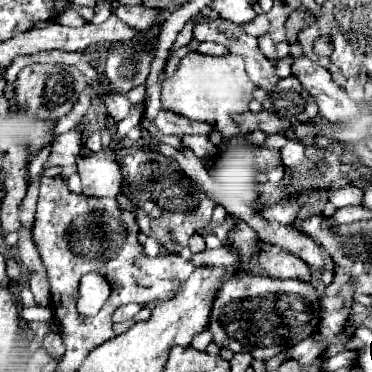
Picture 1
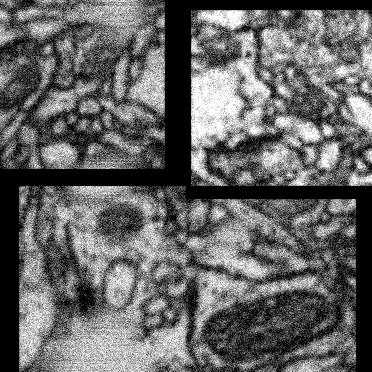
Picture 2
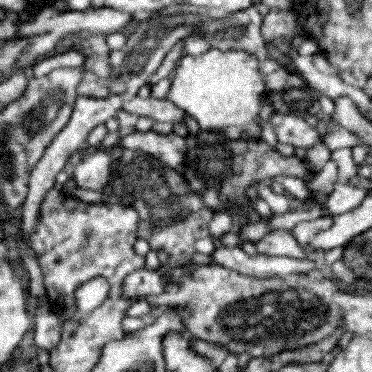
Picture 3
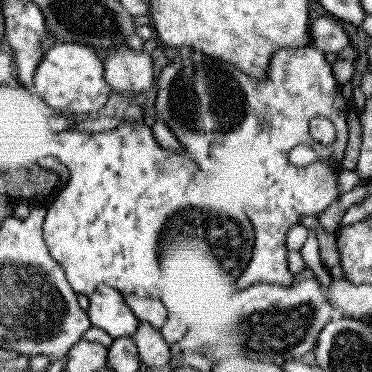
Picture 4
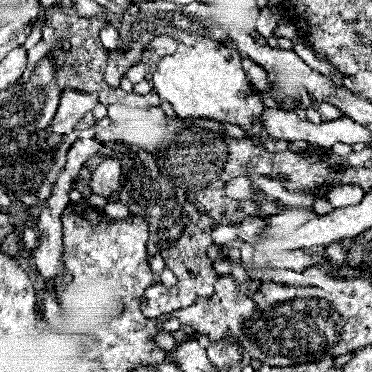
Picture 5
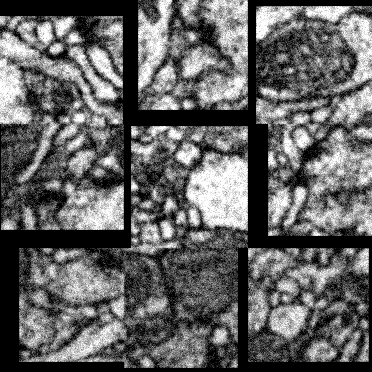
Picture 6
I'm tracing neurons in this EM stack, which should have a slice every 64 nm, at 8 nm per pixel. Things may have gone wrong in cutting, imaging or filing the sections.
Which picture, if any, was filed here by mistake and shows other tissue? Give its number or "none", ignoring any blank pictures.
4

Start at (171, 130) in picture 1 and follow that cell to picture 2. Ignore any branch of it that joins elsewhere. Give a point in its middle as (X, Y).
(130, 115)

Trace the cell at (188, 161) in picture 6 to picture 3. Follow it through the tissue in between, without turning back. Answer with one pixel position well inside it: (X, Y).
(193, 45)

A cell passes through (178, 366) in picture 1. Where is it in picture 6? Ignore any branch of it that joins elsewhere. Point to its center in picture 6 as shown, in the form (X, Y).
(289, 321)

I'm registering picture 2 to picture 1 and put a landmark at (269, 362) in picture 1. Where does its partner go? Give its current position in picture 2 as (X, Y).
(263, 370)

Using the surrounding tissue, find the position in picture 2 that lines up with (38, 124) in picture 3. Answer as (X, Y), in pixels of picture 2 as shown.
(3, 110)

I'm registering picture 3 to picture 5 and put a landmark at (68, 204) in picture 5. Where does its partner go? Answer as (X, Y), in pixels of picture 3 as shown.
(51, 197)

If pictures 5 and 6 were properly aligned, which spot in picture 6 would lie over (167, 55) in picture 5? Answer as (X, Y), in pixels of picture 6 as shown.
(201, 168)

